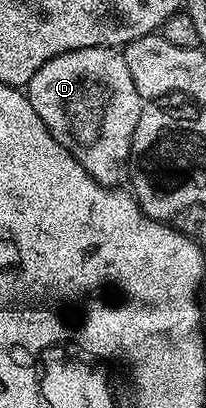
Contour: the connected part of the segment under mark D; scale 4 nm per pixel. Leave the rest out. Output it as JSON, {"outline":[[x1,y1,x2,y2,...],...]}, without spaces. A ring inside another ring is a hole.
{"outline":[[90,47,77,49,69,53,61,53,61,57,53,57,25,85,27,100,33,105,37,117,45,121,51,135,69,152,84,169,104,185,115,185,119,178,124,178,125,164,131,157,131,138,133,129,137,129,137,117,141,110,141,100,133,85,133,77,129,77,129,69,125,69,125,61,118,50,110,47],[79,115,83,119,91,119,99,115,99,124,92,135,71,135,75,131,75,122]]}

